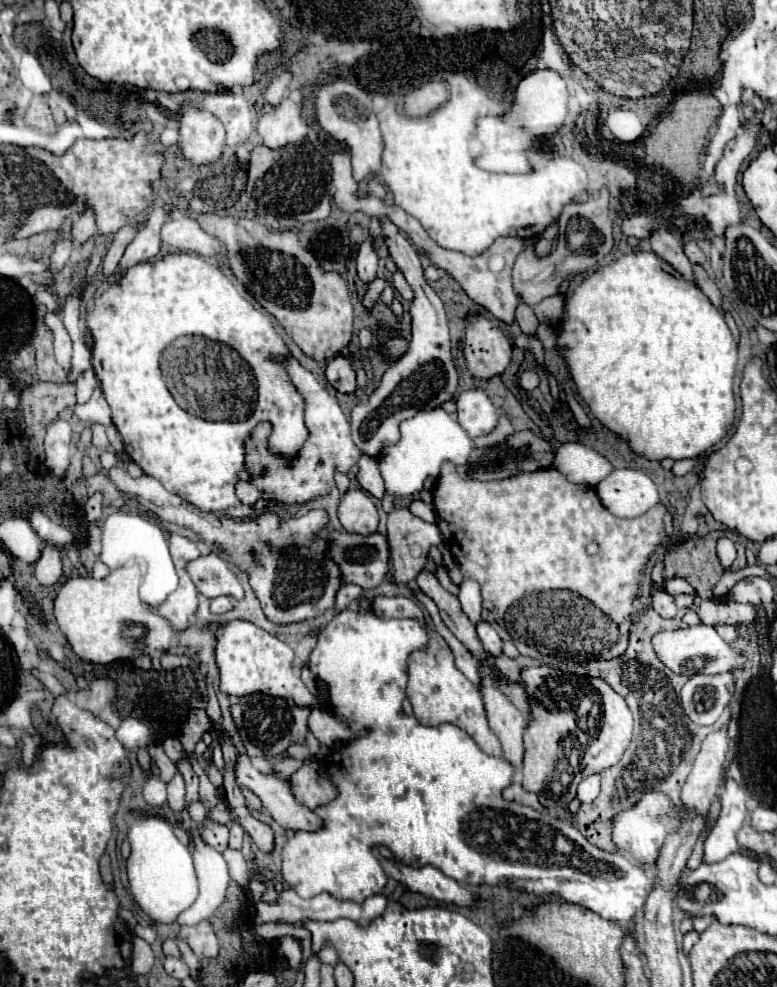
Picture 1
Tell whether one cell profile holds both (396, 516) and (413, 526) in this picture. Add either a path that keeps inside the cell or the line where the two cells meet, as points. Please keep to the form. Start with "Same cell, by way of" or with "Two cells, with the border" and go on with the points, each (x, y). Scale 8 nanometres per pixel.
Same cell, by way of (405, 521)

